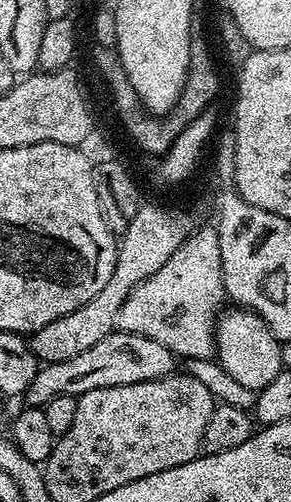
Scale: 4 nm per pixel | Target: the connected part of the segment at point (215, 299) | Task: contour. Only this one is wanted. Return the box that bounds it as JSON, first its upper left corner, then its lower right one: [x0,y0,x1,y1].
[117,236,224,358]

